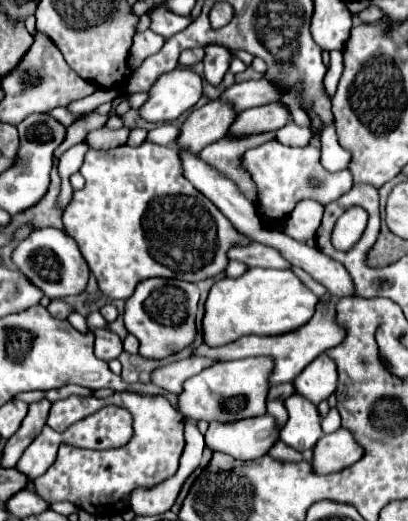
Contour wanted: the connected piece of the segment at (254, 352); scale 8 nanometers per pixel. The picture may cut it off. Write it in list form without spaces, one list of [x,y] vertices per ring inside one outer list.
[[[333,299],[327,305],[319,305],[313,319],[309,319],[309,323],[305,323],[305,327],[299,327],[297,331],[291,331],[285,335],[275,335],[275,337],[247,335],[247,337],[241,337],[241,339],[227,343],[223,347],[215,347],[215,349],[201,345],[193,351],[193,355],[209,357],[213,361],[231,361],[231,359],[241,359],[241,357],[271,357],[273,371],[269,375],[269,387],[293,381],[317,355],[321,355],[323,351],[327,351],[343,341],[345,331],[335,323],[335,303],[337,303],[337,299]]]

